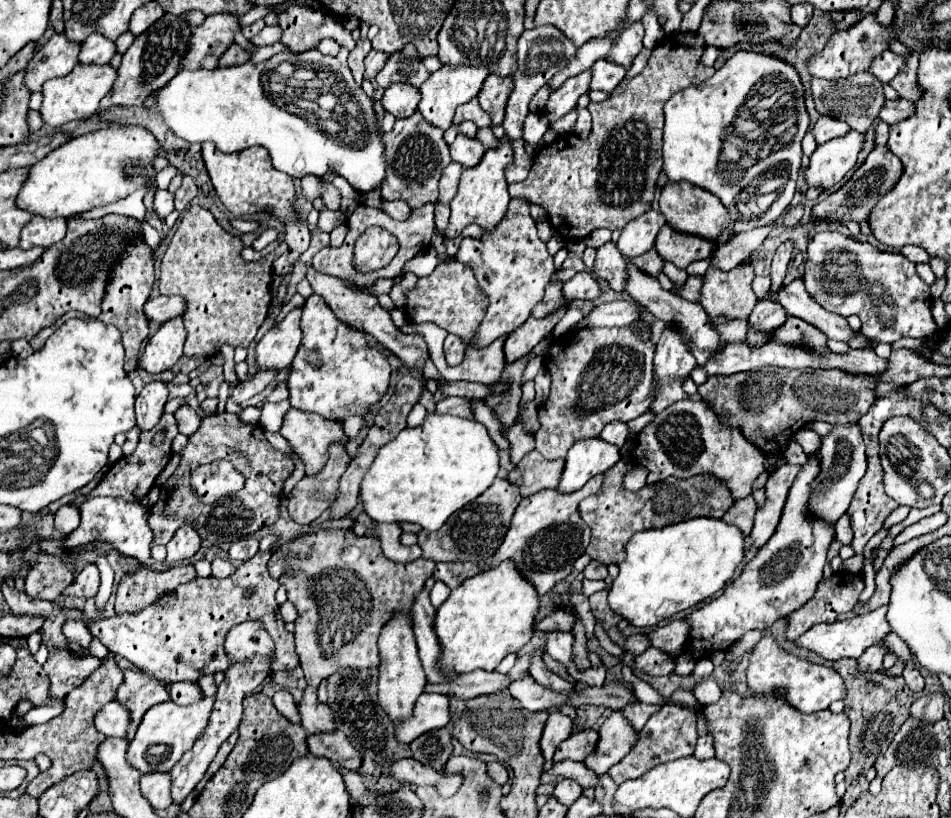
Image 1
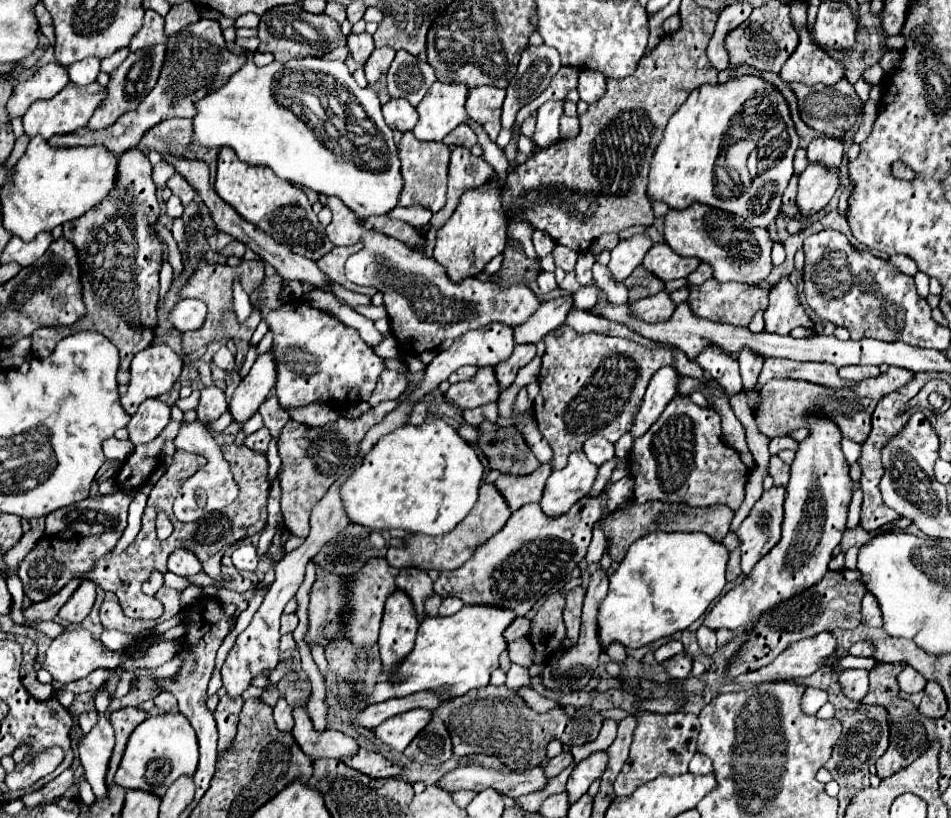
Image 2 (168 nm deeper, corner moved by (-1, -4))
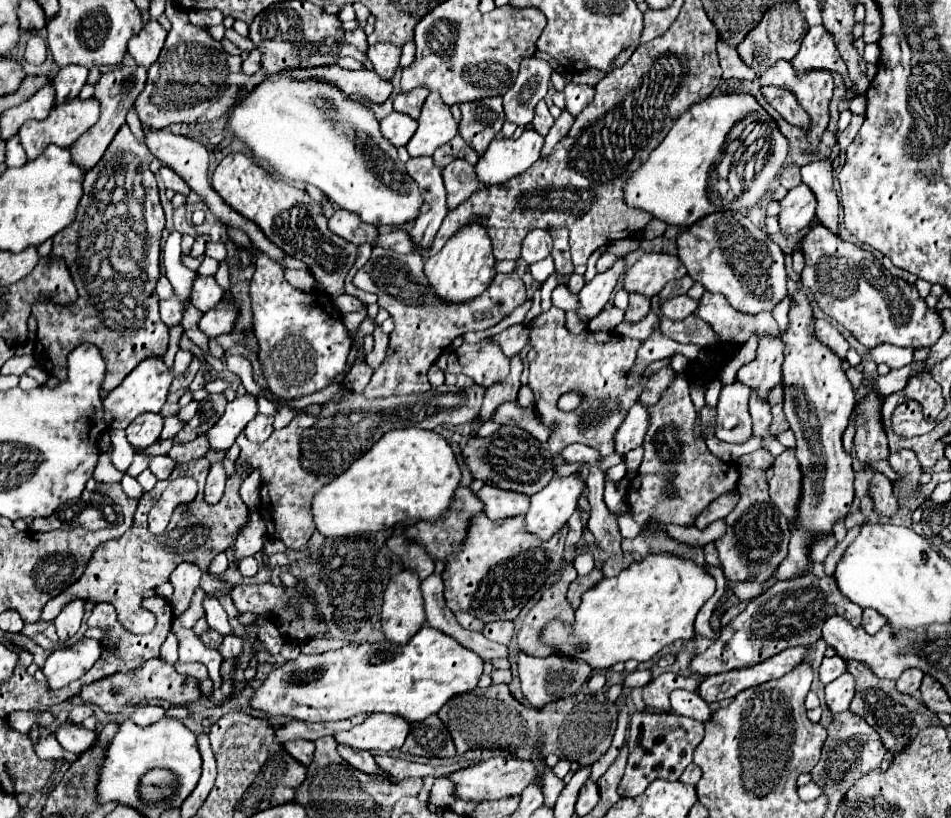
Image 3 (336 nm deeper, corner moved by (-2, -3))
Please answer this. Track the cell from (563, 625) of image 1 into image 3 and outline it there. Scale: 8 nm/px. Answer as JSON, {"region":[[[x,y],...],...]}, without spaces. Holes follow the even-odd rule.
{"region":[[[498,621],[498,623],[490,623],[484,627],[484,637],[504,643],[504,645],[508,645],[512,641],[514,633],[516,633],[516,629],[514,629],[512,621]]]}

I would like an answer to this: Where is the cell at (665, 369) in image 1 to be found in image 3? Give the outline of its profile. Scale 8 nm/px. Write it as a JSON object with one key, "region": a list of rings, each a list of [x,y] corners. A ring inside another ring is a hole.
{"region":[[[638,401],[628,411],[622,427],[618,427],[618,431],[616,431],[616,437],[614,437],[616,439],[616,451],[620,455],[626,455],[630,449],[640,447],[642,441],[644,441],[644,435],[646,435],[648,427],[650,427],[648,407]]]}

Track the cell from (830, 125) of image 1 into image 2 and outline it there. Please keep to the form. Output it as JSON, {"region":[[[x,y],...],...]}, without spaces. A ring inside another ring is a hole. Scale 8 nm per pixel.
{"region":[[[815,138],[807,146],[807,160],[813,164],[825,164],[825,168],[837,168],[843,156],[843,142],[833,138]]]}

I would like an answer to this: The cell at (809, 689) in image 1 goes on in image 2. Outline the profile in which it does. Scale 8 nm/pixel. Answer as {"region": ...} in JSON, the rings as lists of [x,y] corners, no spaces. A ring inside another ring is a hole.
{"region":[[[807,688],[803,696],[803,712],[805,714],[817,714],[817,710],[827,702],[827,692],[819,688]]]}

